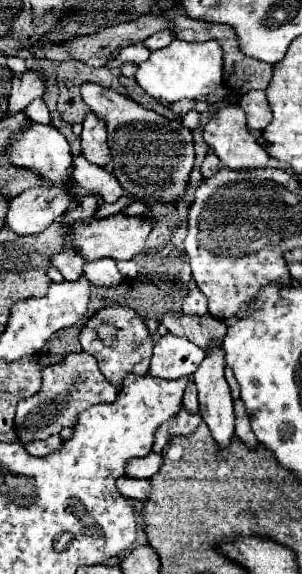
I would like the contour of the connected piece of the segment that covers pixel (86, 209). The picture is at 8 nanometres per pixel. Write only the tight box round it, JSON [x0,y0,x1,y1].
[64,194,96,224]

